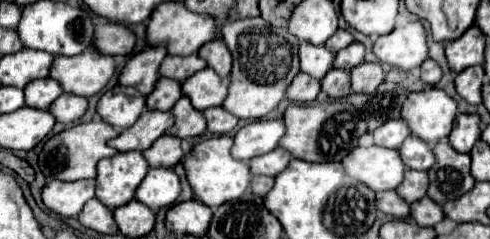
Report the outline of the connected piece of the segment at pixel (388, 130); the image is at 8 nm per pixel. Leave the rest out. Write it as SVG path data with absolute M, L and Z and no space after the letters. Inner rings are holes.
M399 118L399 120L387 120L385 124L381 124L375 132L373 132L373 138L375 138L375 144L377 146L385 146L385 148L395 148L399 150L403 140L411 136L411 128L409 124Z

